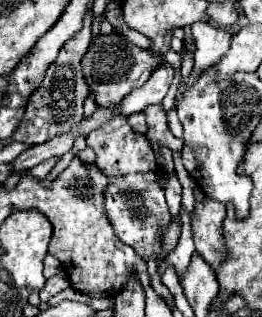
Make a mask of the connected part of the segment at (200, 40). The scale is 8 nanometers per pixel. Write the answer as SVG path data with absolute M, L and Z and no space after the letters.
M204 21L194 23L190 29L192 29L192 37L196 41L196 53L194 53L196 65L194 65L190 79L186 81L186 89L190 87L190 83L198 77L198 73L204 67L214 65L226 53L226 47L230 47L230 39L232 39L232 33L228 29L218 29Z

